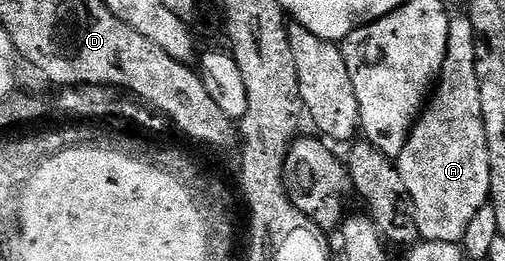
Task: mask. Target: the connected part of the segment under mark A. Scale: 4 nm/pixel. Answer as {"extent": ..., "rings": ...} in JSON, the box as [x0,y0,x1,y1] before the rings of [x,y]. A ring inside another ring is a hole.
{"extent":[397,16,489,243],"rings":[[[466,16],[452,17],[449,24],[449,44],[445,52],[445,64],[439,73],[437,85],[419,116],[419,121],[411,130],[409,140],[397,159],[399,175],[405,180],[405,188],[413,200],[417,216],[417,228],[424,242],[449,241],[462,243],[469,220],[482,206],[488,205],[489,188],[489,148],[485,136],[485,124],[481,112],[481,88],[477,88],[477,60],[475,59],[475,37],[473,24]]]}

